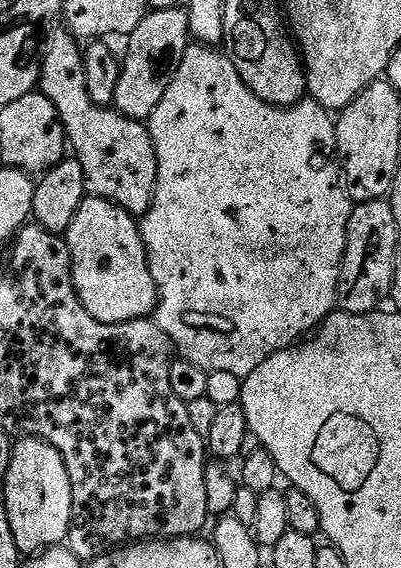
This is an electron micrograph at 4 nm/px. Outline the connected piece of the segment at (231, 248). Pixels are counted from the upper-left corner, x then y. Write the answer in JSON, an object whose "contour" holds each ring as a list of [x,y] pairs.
{"contour":[[[188,44],[181,63],[171,76],[165,95],[161,95],[161,103],[157,103],[157,111],[153,111],[149,118],[159,166],[151,210],[141,221],[149,271],[159,292],[159,303],[155,306],[153,317],[182,360],[201,367],[207,374],[229,371],[229,375],[237,375],[242,379],[257,371],[257,367],[261,367],[261,363],[265,363],[265,359],[269,359],[274,353],[289,349],[308,335],[314,334],[327,316],[336,312],[339,272],[343,266],[353,202],[341,180],[341,166],[335,147],[335,123],[336,118],[325,107],[310,99],[286,107],[265,103],[243,82],[241,75],[237,75],[237,67],[233,67],[226,52],[210,45]]]}

